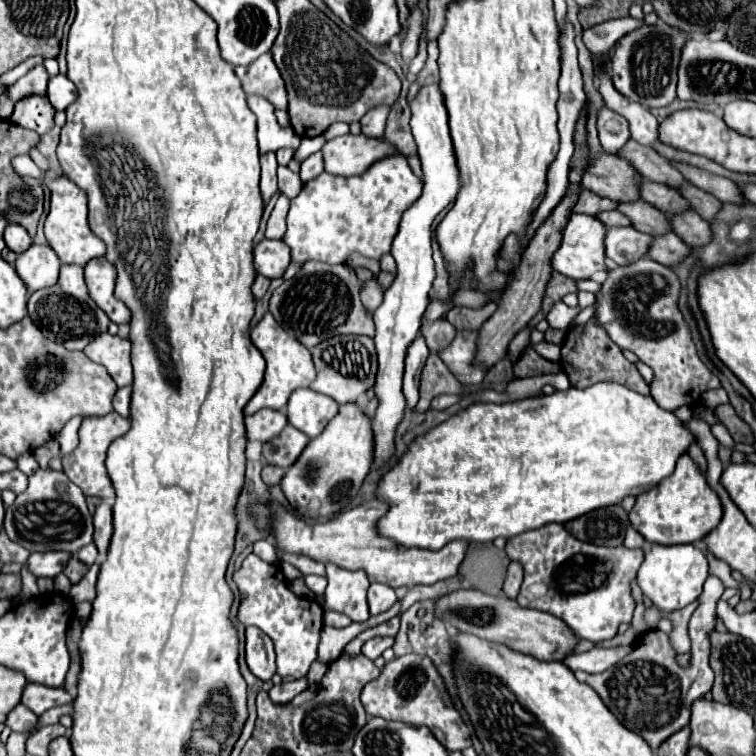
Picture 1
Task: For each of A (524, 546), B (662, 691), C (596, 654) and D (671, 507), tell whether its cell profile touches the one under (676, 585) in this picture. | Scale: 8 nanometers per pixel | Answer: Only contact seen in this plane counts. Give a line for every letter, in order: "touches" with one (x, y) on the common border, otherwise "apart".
A: touches (641, 563)
B: touches (702, 588)
C: apart
D: touches (673, 544)

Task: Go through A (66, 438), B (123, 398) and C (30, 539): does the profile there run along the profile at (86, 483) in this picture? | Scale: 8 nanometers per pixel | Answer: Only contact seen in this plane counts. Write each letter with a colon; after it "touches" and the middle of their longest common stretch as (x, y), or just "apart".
A: touches (78, 440)
B: touches (120, 414)
C: touches (75, 484)

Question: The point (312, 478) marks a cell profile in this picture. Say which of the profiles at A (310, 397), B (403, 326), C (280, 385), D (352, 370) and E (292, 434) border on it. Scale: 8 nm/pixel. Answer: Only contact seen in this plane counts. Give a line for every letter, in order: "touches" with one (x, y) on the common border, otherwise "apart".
A: touches (327, 423)
B: touches (373, 441)
C: apart
D: touches (349, 402)
E: touches (299, 455)

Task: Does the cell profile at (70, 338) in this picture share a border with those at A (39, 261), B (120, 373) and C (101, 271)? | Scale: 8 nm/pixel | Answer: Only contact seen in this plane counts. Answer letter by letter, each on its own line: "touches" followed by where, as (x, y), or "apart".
A: touches (44, 287)
B: touches (94, 338)
C: touches (97, 304)

